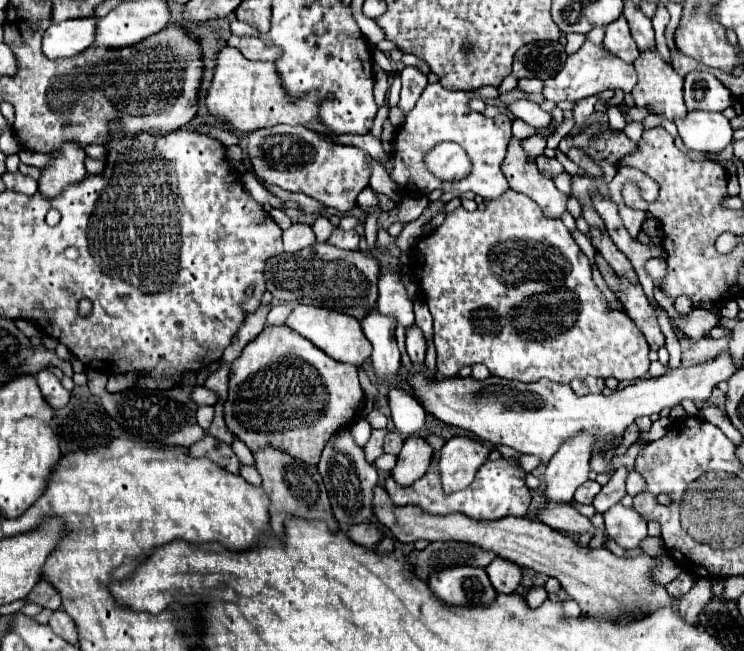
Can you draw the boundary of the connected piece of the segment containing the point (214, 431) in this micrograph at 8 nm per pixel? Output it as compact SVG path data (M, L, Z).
M219 401L215 405L215 419L213 419L211 429L207 433L213 435L213 437L217 437L219 441L225 441L225 443L231 443L233 441L233 433L227 429L225 419L223 419L223 401Z

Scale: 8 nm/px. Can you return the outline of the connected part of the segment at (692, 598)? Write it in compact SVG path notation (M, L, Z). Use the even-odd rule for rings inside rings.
M697 579L693 589L681 597L679 601L679 613L687 623L697 623L699 613L703 607L711 601L711 581L709 579Z

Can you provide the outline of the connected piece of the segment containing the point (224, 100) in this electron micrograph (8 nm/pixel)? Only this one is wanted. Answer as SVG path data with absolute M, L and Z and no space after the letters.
M225 47L217 57L215 77L205 103L209 113L225 119L233 131L251 133L255 129L287 123L305 125L309 129L315 129L317 133L333 135L331 129L327 129L323 121L319 121L319 97L315 97L315 93L307 93L307 97L299 97L299 101L287 101L287 93L283 93L283 83L279 81L279 71L273 63L249 61L231 47Z

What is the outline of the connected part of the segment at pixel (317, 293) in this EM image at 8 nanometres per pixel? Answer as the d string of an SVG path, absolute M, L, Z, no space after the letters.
M309 245L299 253L283 253L267 261L265 279L275 303L305 303L335 309L355 319L363 319L377 301L377 279L381 275L379 261L369 253L345 251L331 245Z

